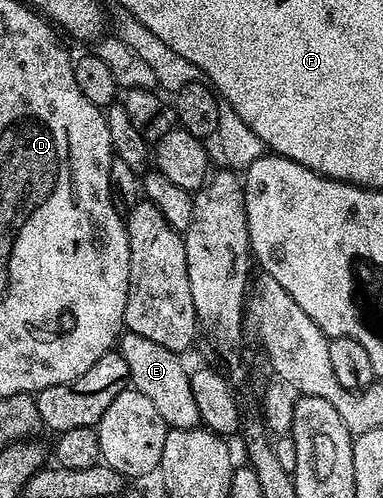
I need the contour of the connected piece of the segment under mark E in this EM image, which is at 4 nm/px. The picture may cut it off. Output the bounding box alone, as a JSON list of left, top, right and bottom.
[116,330,201,429]

